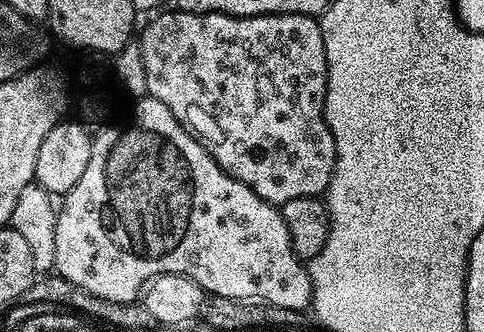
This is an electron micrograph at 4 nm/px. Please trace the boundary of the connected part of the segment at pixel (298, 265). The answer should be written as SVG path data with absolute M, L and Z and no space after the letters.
M145 96L135 99L131 105L128 115L121 122L106 127L100 135L97 133L93 137L90 164L86 164L86 172L82 172L82 180L78 180L78 184L74 184L70 193L63 195L62 205L56 216L56 231L54 232L55 273L61 278L70 280L70 284L74 284L102 300L114 300L115 302L137 301L141 297L144 287L159 274L184 274L195 280L209 295L217 298L235 300L260 296L270 304L277 305L278 308L294 309L297 312L307 311L312 304L312 285L308 268L301 259L297 258L294 248L290 244L290 232L282 220L279 209L258 197L249 186L226 173L210 156L210 152L206 152L206 148L202 148L199 140L176 119L174 112L170 112L170 108L166 108L166 104L162 104L162 100Z

